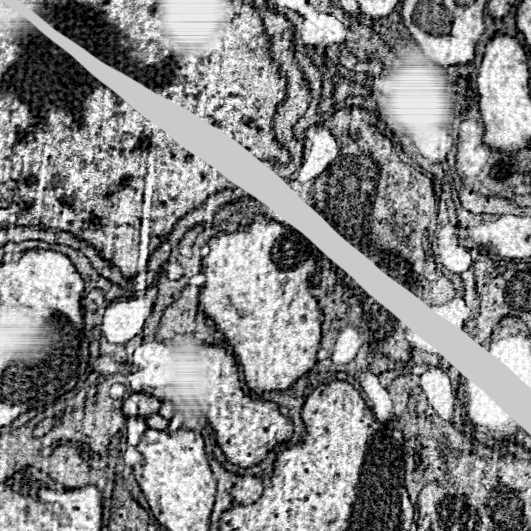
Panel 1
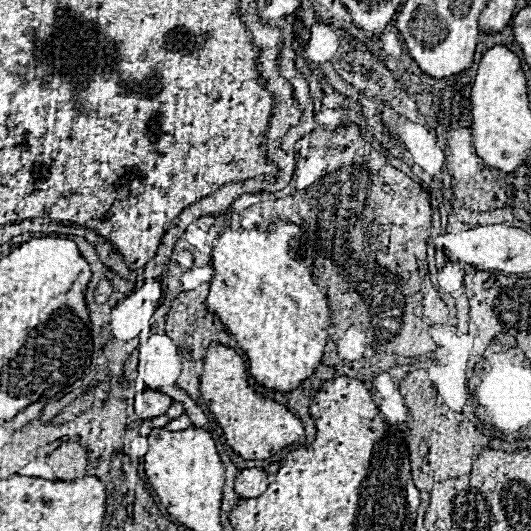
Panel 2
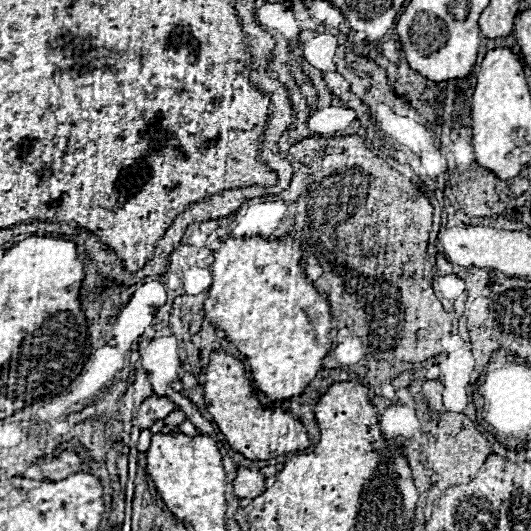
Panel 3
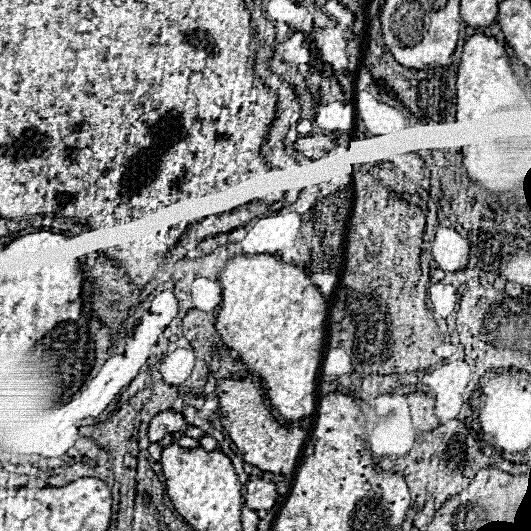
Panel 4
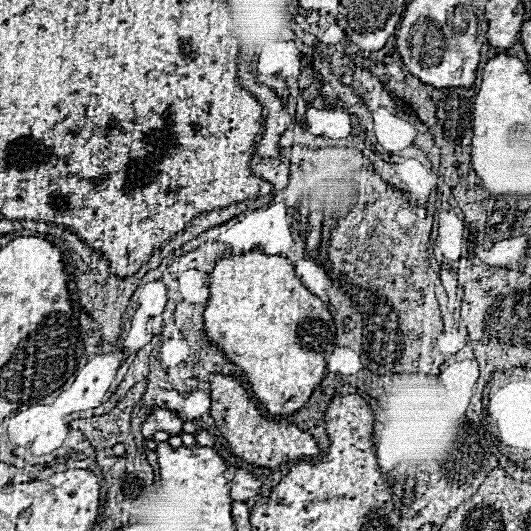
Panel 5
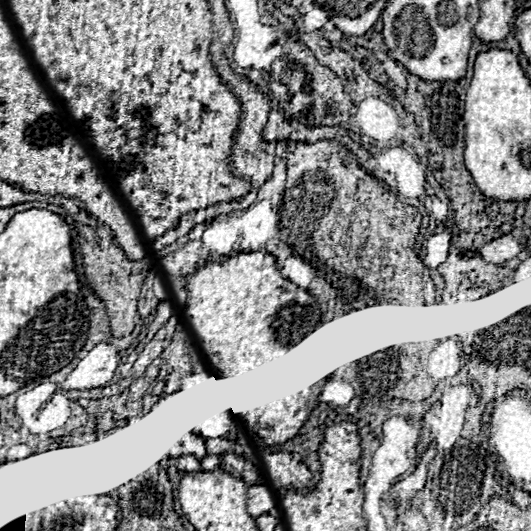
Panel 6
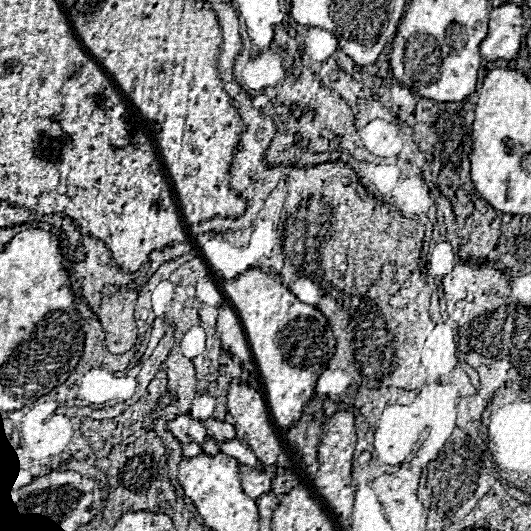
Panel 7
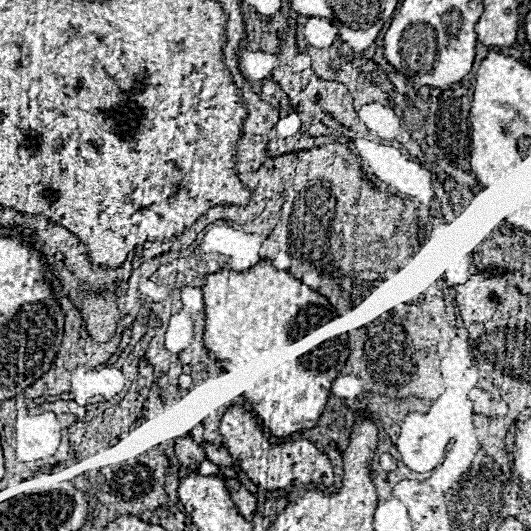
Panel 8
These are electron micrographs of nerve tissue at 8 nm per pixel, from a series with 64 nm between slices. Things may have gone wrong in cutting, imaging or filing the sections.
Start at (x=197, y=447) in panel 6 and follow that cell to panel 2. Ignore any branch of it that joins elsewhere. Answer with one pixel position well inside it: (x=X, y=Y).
(x=149, y=404)

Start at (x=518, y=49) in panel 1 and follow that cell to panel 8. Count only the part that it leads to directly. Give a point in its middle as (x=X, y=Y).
(x=517, y=128)

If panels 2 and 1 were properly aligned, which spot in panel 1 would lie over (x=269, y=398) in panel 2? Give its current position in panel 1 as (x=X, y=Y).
(x=263, y=405)

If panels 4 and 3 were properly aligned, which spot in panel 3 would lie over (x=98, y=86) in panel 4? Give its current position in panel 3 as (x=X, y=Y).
(x=91, y=95)

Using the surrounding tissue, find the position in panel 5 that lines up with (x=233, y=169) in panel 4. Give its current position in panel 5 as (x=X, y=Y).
(x=227, y=175)

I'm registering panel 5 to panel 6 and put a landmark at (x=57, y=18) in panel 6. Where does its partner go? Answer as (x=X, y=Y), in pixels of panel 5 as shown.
(x=79, y=20)

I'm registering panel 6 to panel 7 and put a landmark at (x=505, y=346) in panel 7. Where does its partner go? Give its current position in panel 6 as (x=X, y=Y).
(x=510, y=358)

